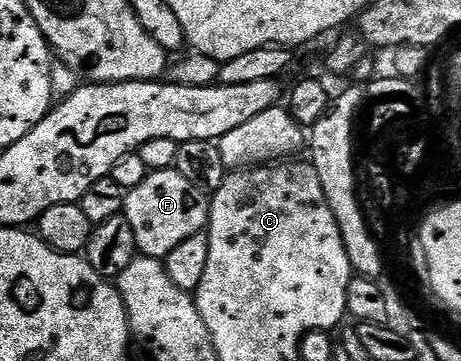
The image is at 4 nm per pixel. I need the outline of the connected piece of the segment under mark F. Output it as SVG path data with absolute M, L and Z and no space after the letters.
M172 168L148 173L137 188L126 191L122 215L129 220L129 228L133 228L136 251L145 258L165 260L177 244L185 244L189 236L206 231L211 220L211 204L201 188L193 188L185 176Z

